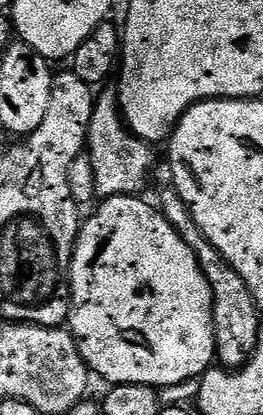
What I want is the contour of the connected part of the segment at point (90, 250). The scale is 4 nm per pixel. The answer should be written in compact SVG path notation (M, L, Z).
M110 195L100 200L97 212L86 218L81 225L81 232L77 235L77 244L73 250L73 260L69 266L69 293L71 296L71 310L67 320L68 330L73 332L77 340L79 353L84 357L94 376L102 375L106 384L138 383L164 389L177 387L188 379L200 380L206 371L214 366L217 350L215 349L215 329L213 328L213 290L199 265L197 255L189 248L187 241L166 221L156 206L144 203L144 198L135 195Z

